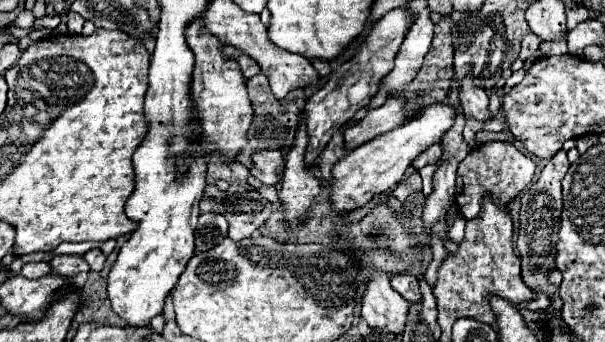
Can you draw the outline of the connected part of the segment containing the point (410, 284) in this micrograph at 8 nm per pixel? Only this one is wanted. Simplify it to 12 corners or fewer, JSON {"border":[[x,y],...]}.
{"border":[[392,274],[390,284],[406,300],[420,302],[414,274]]}

